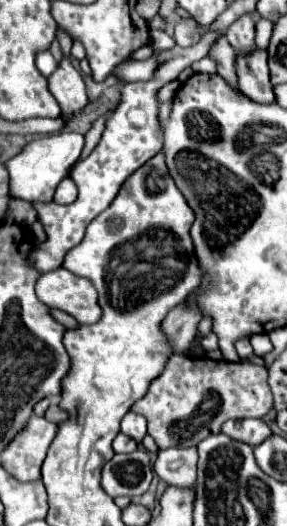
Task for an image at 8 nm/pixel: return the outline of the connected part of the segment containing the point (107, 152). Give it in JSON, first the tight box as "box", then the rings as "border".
{"box":[32,31,224,271],"border":[[[210,31],[210,33],[202,35],[200,41],[192,47],[176,45],[176,47],[164,51],[160,55],[162,65],[158,67],[156,79],[146,81],[146,83],[126,83],[126,87],[122,91],[122,101],[114,109],[114,113],[108,117],[106,129],[104,129],[98,145],[86,159],[78,161],[78,165],[74,165],[74,169],[70,171],[70,177],[78,185],[78,199],[69,205],[59,205],[54,201],[33,203],[38,211],[38,219],[42,221],[44,231],[48,235],[48,239],[42,245],[38,245],[32,255],[32,261],[34,261],[34,265],[38,265],[38,269],[42,269],[42,271],[58,269],[64,261],[64,253],[82,241],[84,231],[90,225],[90,221],[96,215],[100,215],[114,201],[114,197],[118,195],[118,191],[120,191],[122,183],[128,179],[128,175],[132,175],[136,169],[140,169],[156,153],[160,153],[162,143],[164,143],[164,131],[158,121],[156,91],[162,85],[178,79],[180,71],[190,67],[194,61],[200,61],[202,57],[206,57],[210,53],[210,45],[214,45],[214,41],[218,41],[220,35],[224,35],[224,31]]]}

